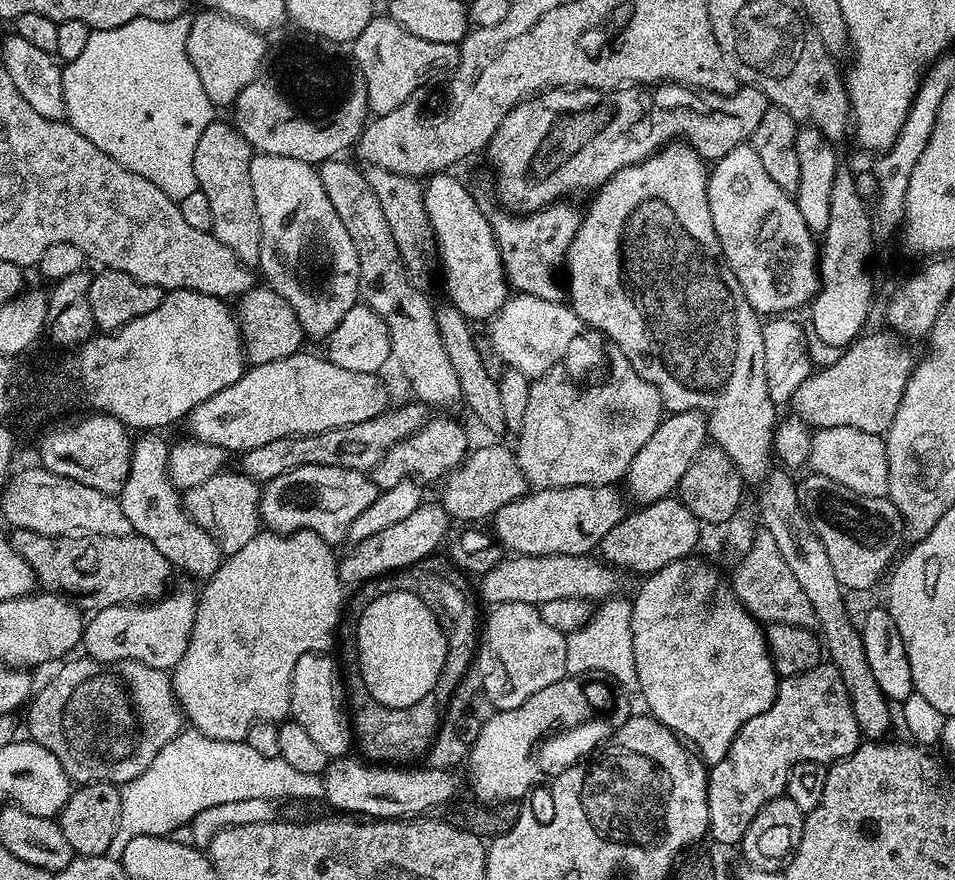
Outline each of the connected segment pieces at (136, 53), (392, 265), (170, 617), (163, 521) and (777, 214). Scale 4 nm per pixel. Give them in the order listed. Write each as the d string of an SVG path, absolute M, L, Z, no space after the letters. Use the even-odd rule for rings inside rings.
M185 14L173 20L151 20L140 16L126 22L126 26L93 30L90 42L76 60L63 65L62 90L67 123L78 134L90 138L98 150L110 154L114 162L142 174L168 197L179 202L186 194L198 191L194 178L194 149L202 130L214 119L214 106L202 90L202 78L188 57L186 42L190 34L192 16Z
M333 158L325 160L318 168L320 177L322 178L322 186L326 189L326 198L330 198L330 206L334 206L334 210L338 210L338 218L342 218L342 226L346 226L346 234L350 234L350 242L354 242L354 250L358 254L358 270L360 271L360 294L363 303L373 308L382 318L382 322L386 322L386 330L390 334L390 342L392 343L391 359L396 360L398 367L404 371L404 376L408 379L408 384L412 387L412 392L417 401L423 402L425 405L436 408L448 408L451 404L460 404L461 395L458 382L458 375L454 372L454 367L450 364L450 357L446 352L446 346L443 345L442 338L439 336L438 322L435 321L434 304L431 304L418 289L412 285L413 277L408 271L408 267L402 262L402 254L398 254L398 245L394 243L394 234L390 234L390 226L386 223L386 214L382 210L382 206L378 202L378 194L374 194L374 190L370 190L370 182L366 182L363 171L352 164L347 164L344 158Z
M180 584L171 589L167 594L160 597L158 600L154 600L145 603L143 606L139 604L119 604L118 606L108 606L106 608L97 608L87 617L84 625L84 638L82 641L82 648L85 652L87 659L97 660L99 664L117 664L123 660L133 660L134 662L142 662L146 666L151 668L162 668L165 670L171 670L175 668L176 663L182 658L182 654L186 654L186 646L190 642L190 634L192 633L192 627L194 626L194 618L196 617L196 602L198 599L197 589L192 589L188 584Z
M140 434L135 437L132 446L130 474L126 486L119 494L122 514L130 518L130 526L135 535L146 538L158 546L173 569L189 572L197 576L200 582L207 582L218 570L222 559L220 547L192 520L191 514L184 509L181 493L170 482L168 477L169 441L164 441L160 434Z
M751 143L739 144L730 154L711 165L708 174L708 201L710 218L714 224L716 238L720 243L720 254L729 270L738 278L750 306L764 318L777 314L792 314L795 308L809 303L818 291L818 248L812 245L814 233L802 222L795 199L782 190L766 174L762 161L752 149Z

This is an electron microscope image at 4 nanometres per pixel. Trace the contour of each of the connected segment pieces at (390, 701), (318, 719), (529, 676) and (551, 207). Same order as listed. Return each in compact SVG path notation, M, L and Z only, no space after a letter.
M391 592L374 598L362 610L355 639L362 680L374 702L382 702L387 708L405 708L422 702L434 690L446 662L446 634L422 598L409 592Z
M307 652L298 658L298 666L294 666L294 678L292 679L292 710L291 719L298 722L310 733L310 739L329 758L344 758L349 755L348 747L351 749L354 744L354 733L350 727L350 712L346 707L346 695L341 669L337 661L331 660L331 655L322 652Z
M506 602L495 605L489 612L492 613L489 616L487 613L482 624L482 656L485 656L486 698L490 698L493 709L514 710L514 706L522 706L530 694L538 694L538 690L569 675L566 670L567 635L549 626L537 605Z
M568 202L549 204L539 212L513 214L508 210L487 213L496 245L502 258L505 277L517 293L525 292L538 298L560 300L562 296L562 280L556 277L556 271L566 264L568 248L582 219L581 209L576 209Z

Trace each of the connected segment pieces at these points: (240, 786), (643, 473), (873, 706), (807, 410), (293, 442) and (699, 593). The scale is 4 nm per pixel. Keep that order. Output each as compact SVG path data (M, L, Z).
M181 730L162 750L158 750L158 758L138 778L120 788L120 828L114 834L114 842L110 842L108 852L113 857L123 857L126 842L139 836L171 837L180 827L191 825L192 820L202 810L210 810L210 806L222 806L222 802L243 802L245 798L266 798L283 802L283 800L320 800L324 794L324 782L320 776L302 774L292 769L282 757L265 758L258 754L244 740L215 740L195 730Z
M674 412L665 415L658 430L650 434L650 442L634 456L626 477L627 495L637 501L637 505L652 504L655 500L671 497L679 489L682 474L690 470L694 458L709 443L708 422L702 412Z
M780 470L764 484L764 493L760 496L758 516L763 531L774 538L774 543L785 560L786 566L798 578L798 586L802 586L806 598L810 598L810 606L814 606L819 635L822 637L822 648L827 659L842 674L842 682L846 682L846 692L850 694L850 706L854 710L854 718L860 727L861 737L872 742L885 739L888 727L892 724L890 701L878 690L878 682L874 674L870 674L870 662L866 662L866 650L862 646L860 629L848 617L844 609L845 589L841 588L834 574L834 566L830 566L830 557L826 555L826 546L818 538L812 524L800 509L800 493L797 485L792 484L789 473Z
M891 330L861 334L843 349L842 354L833 364L824 369L813 371L811 376L794 390L790 408L799 416L809 429L837 428L850 426L866 434L883 437L906 390L912 376L914 359L912 352L898 339L897 333Z
M411 403L404 404L401 408L389 407L381 416L345 428L315 432L309 436L274 438L274 442L266 442L266 446L247 449L239 457L239 471L257 482L273 480L302 466L338 466L355 472L371 473L395 444L409 440L423 426L424 421L429 419L429 409L423 403Z
M696 559L679 560L641 579L644 581L640 589L631 597L634 666L638 670L639 695L644 695L652 719L666 725L694 749L705 765L711 766L726 758L726 750L730 750L738 730L750 718L770 710L778 677L768 652L765 629L727 587L716 592L720 580L715 570Z

